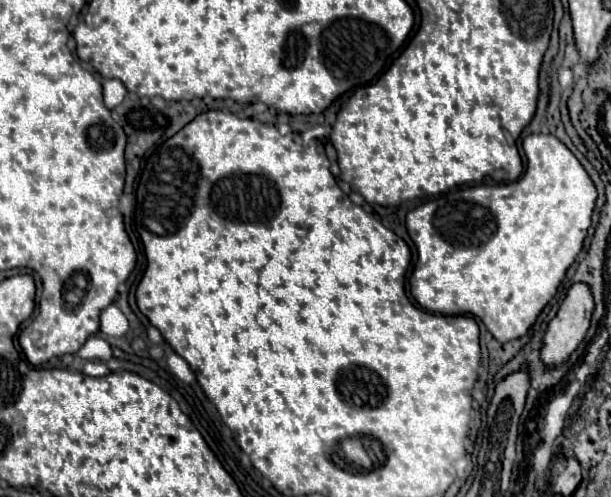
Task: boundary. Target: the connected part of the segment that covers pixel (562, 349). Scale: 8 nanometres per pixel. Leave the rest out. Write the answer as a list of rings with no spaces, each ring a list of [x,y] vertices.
[[[574,284],[564,302],[558,308],[558,314],[554,316],[554,320],[550,320],[544,338],[542,338],[542,348],[540,348],[540,360],[544,364],[544,368],[558,368],[562,366],[568,356],[578,348],[578,344],[584,340],[588,326],[590,326],[590,316],[594,310],[594,302],[592,302],[592,294],[590,288],[586,284]]]

